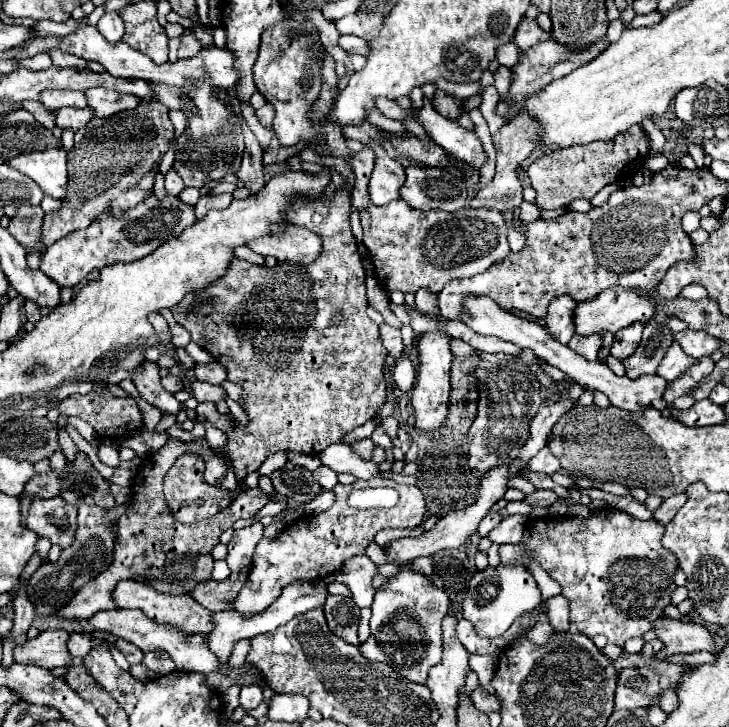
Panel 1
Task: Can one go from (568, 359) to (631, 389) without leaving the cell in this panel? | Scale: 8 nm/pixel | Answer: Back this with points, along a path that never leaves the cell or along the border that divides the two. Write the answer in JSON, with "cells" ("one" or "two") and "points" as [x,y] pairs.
{"cells":"one","points":[[610,387]]}

